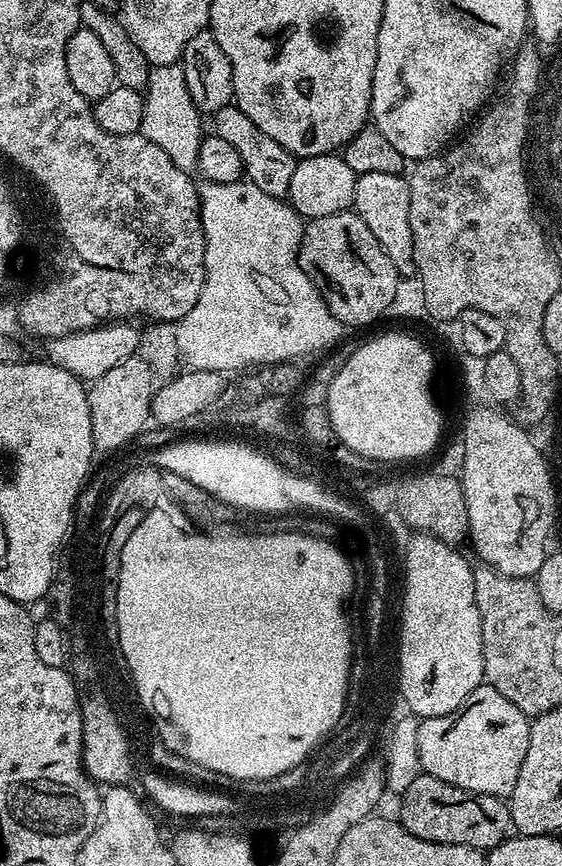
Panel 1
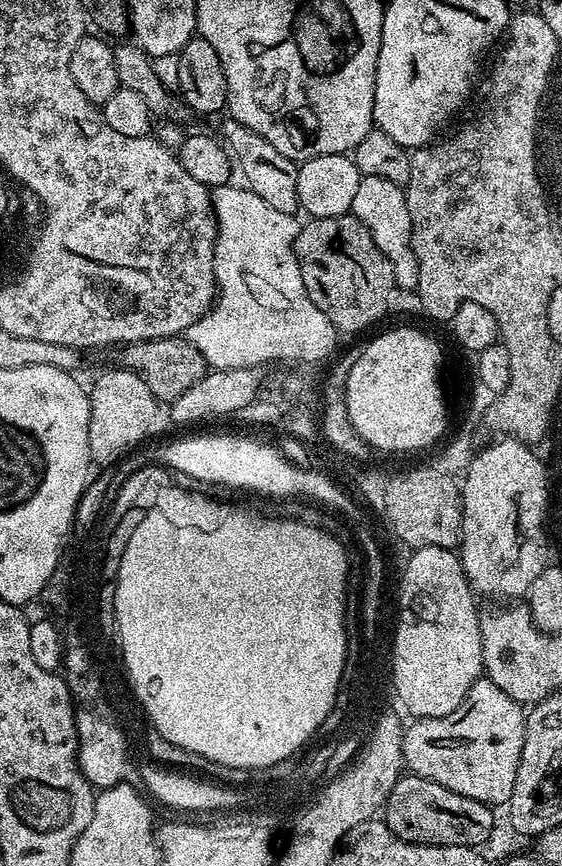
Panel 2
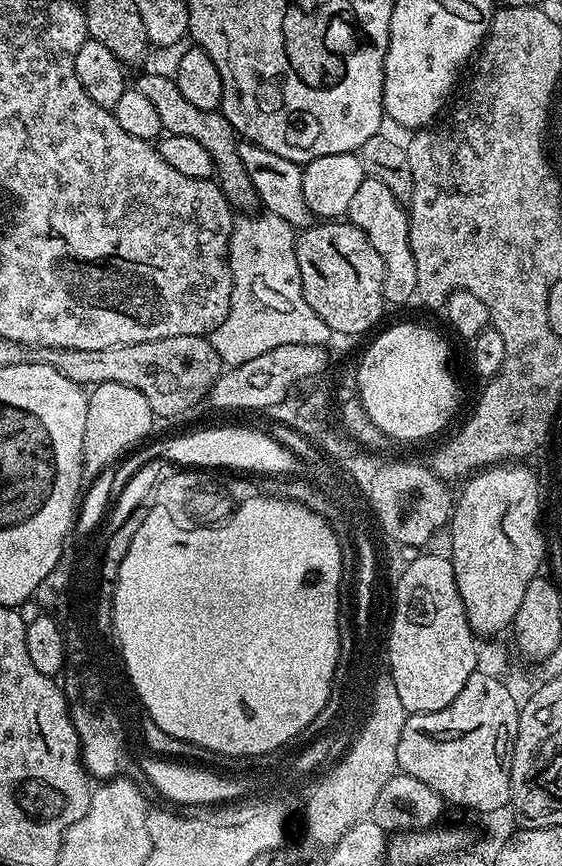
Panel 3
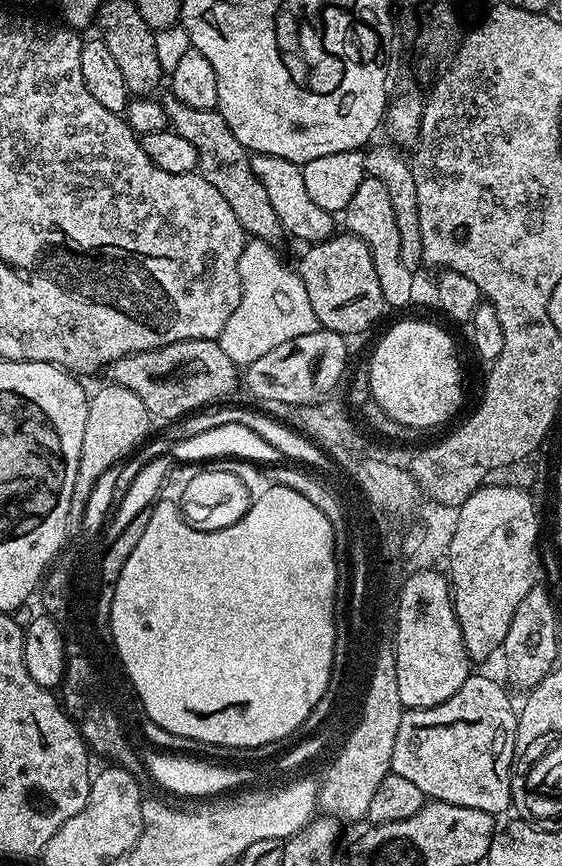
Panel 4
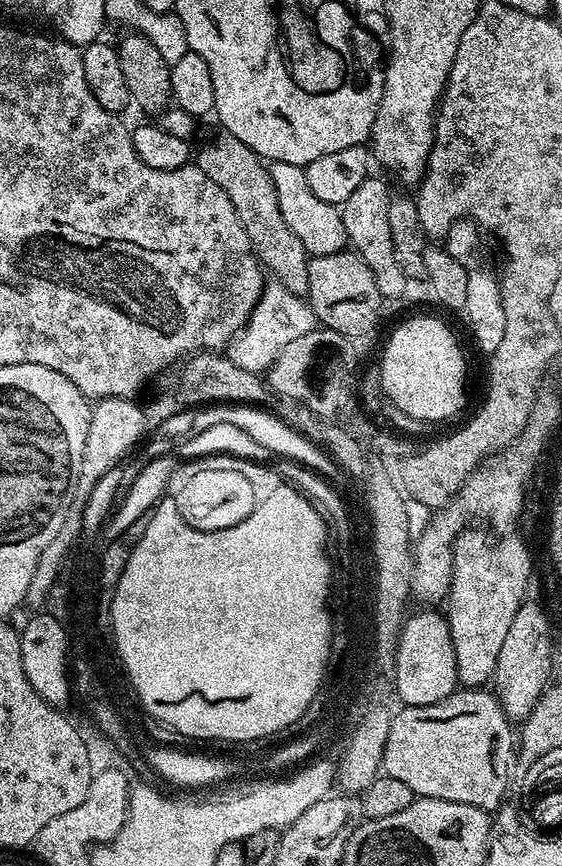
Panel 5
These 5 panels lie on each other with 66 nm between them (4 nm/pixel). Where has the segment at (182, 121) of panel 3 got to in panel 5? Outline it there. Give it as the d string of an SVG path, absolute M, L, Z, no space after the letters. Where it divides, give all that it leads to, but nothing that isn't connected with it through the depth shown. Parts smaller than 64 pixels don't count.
M217 131L217 136L209 144L204 144L200 148L200 153L195 153L195 167L206 174L206 178L211 178L213 182L218 182L222 186L222 191L226 198L230 198L230 203L234 205L234 214L238 214L238 222L242 222L242 230L246 230L246 238L252 244L252 252L256 259L260 261L265 273L274 278L275 283L286 286L295 296L303 297L308 290L308 262L309 254L306 246L302 246L302 241L286 226L286 218L282 218L282 210L278 210L278 194L274 191L274 182L268 173L269 165L261 160L260 156L250 150L238 138L234 138L229 132Z

